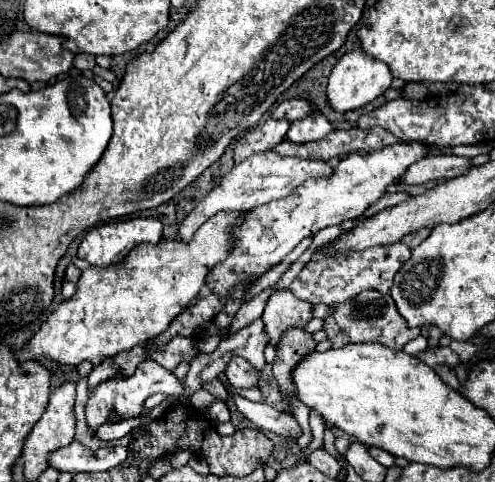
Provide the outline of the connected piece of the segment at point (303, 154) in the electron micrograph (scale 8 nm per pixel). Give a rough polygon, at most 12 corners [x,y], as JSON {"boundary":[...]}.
{"boundary":[[382,127],[334,129],[304,145],[282,141],[282,157],[330,161],[398,143]]}

